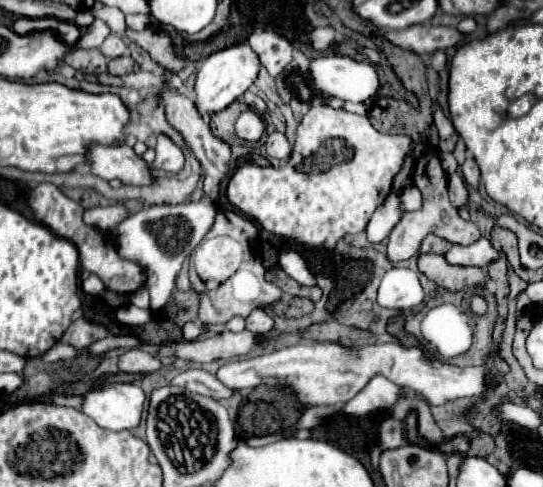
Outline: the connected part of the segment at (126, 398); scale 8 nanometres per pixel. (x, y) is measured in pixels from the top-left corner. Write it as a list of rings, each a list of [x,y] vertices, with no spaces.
[[[113,384],[83,396],[83,412],[107,430],[135,430],[141,422],[145,392],[135,384]]]

